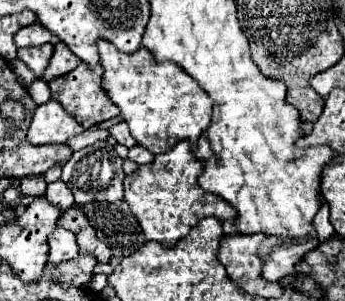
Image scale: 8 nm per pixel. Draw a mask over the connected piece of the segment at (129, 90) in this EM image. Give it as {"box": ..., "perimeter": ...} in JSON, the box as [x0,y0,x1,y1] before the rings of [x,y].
{"box":[98,39,212,161],"perimeter":[[[98,39],[98,51],[100,65],[104,69],[102,89],[106,91],[110,101],[120,107],[132,137],[142,147],[158,155],[160,133],[166,133],[170,147],[182,139],[188,139],[198,159],[204,161],[212,155],[208,143],[200,139],[204,129],[210,125],[212,101],[206,91],[202,91],[194,83],[194,79],[190,79],[190,75],[182,73],[182,69],[174,63],[156,63],[154,55],[146,47],[140,47],[134,53],[122,53],[110,41]]]}

